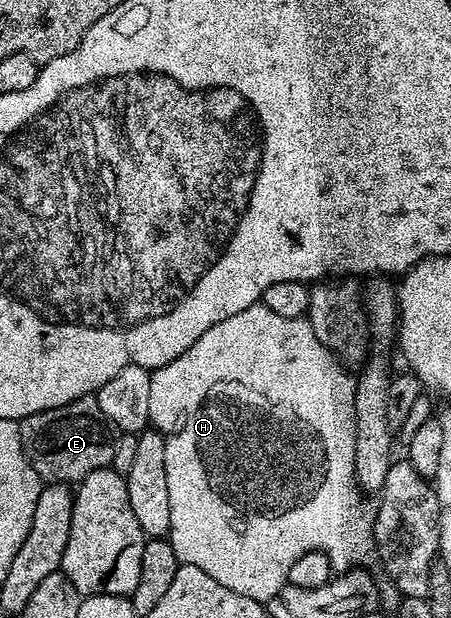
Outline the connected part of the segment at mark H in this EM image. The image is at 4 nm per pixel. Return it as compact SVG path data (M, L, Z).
M261 303L231 315L216 327L208 327L188 351L164 367L153 370L148 387L148 411L150 425L164 435L164 471L168 471L168 503L172 503L172 523L168 540L172 551L176 551L179 562L200 567L212 575L216 583L224 583L228 591L244 595L248 599L266 602L286 584L288 567L308 551L319 549L328 555L328 563L334 571L345 571L361 566L375 552L374 518L372 509L362 502L363 490L354 478L354 456L356 455L356 423L354 422L355 378L351 370L334 356L312 331L306 317L286 319L268 311Z

